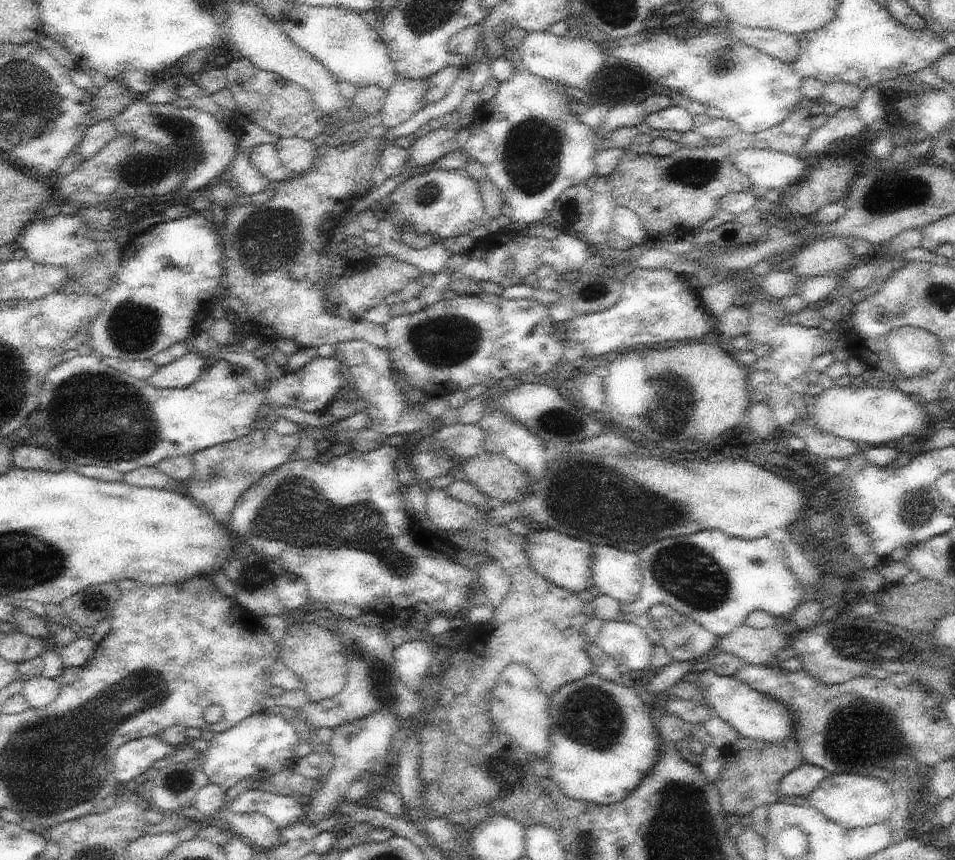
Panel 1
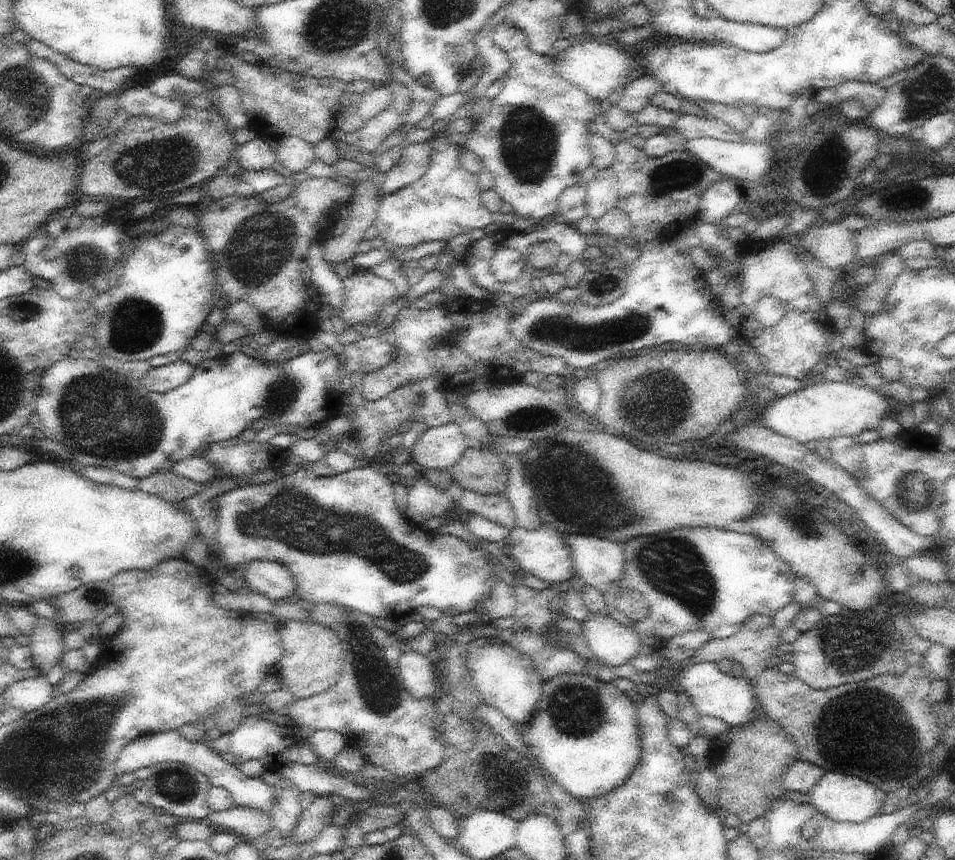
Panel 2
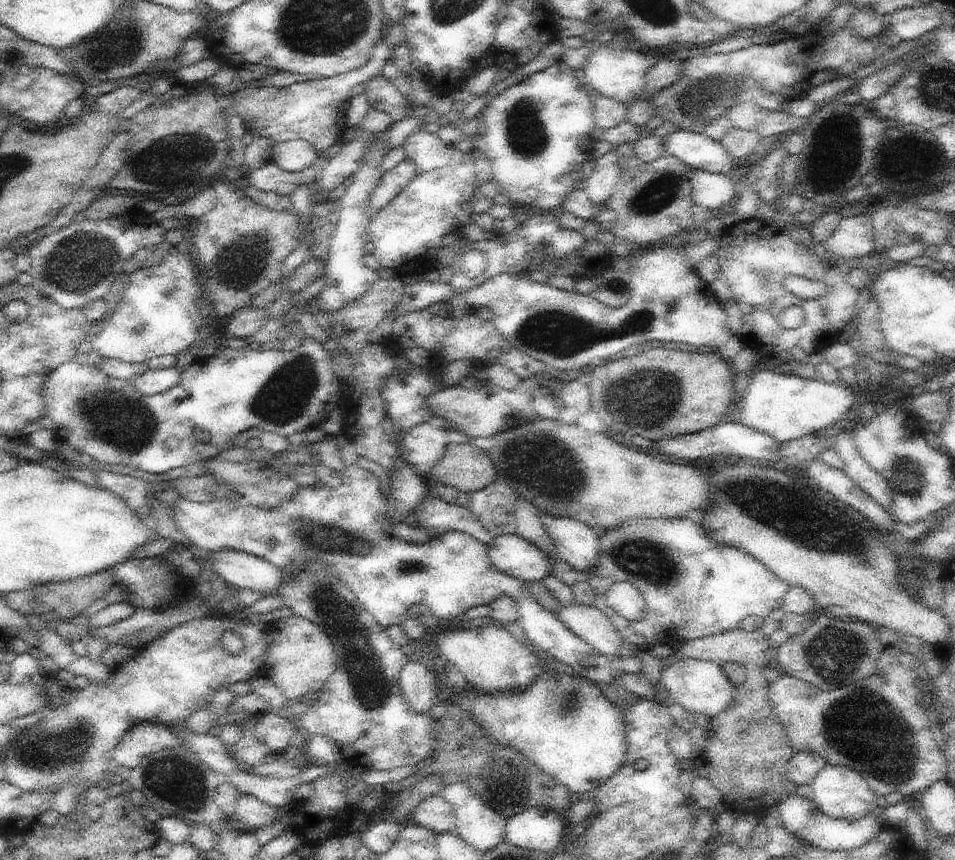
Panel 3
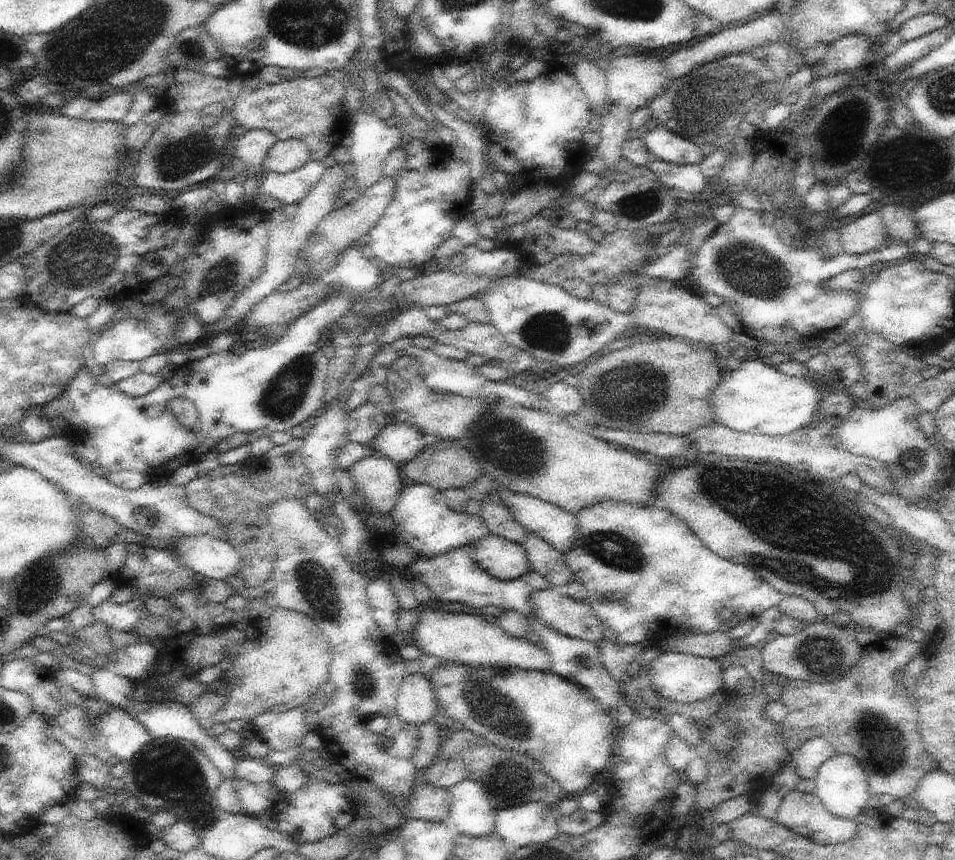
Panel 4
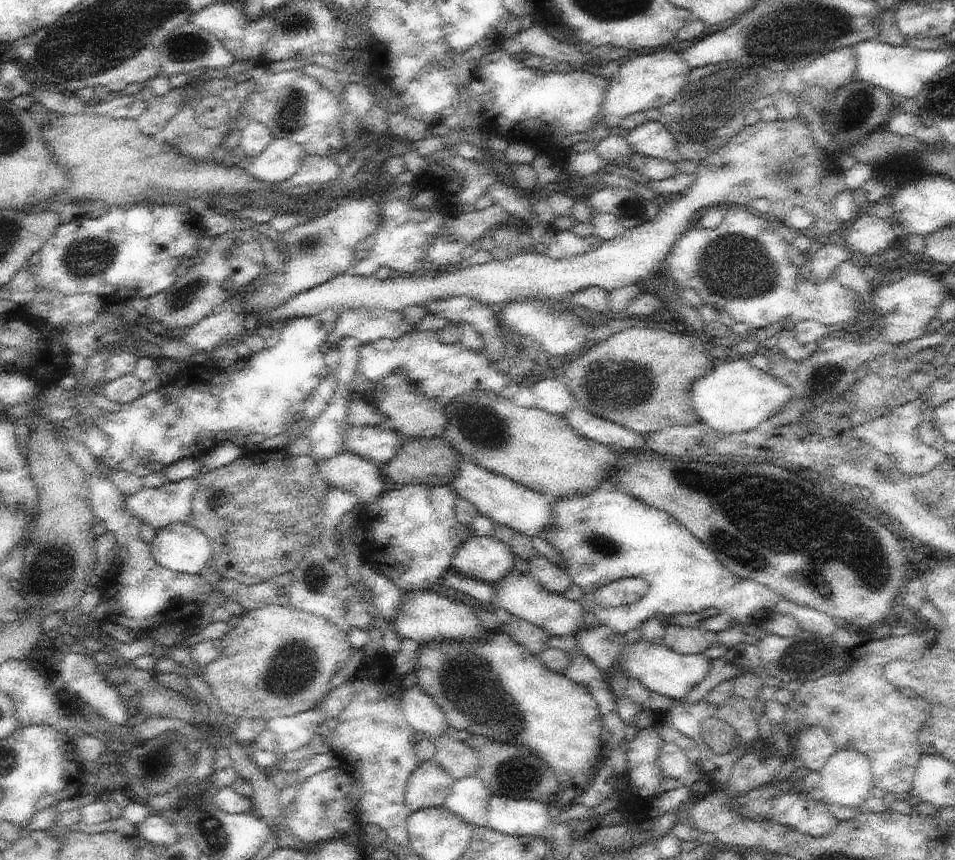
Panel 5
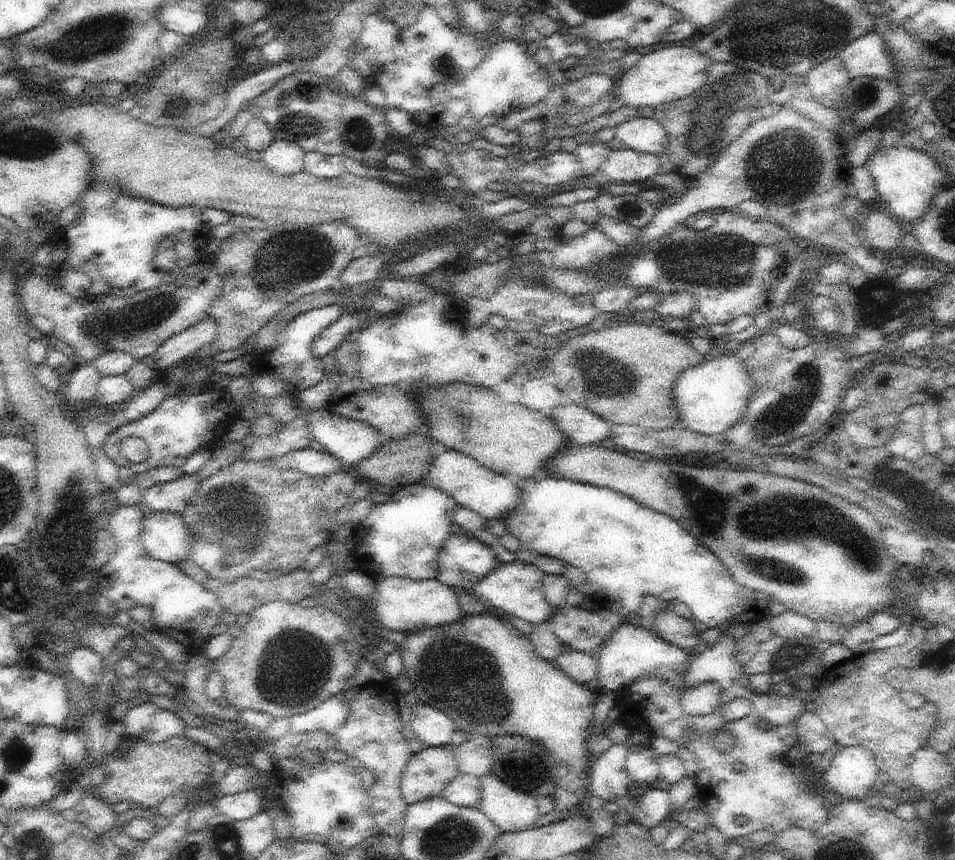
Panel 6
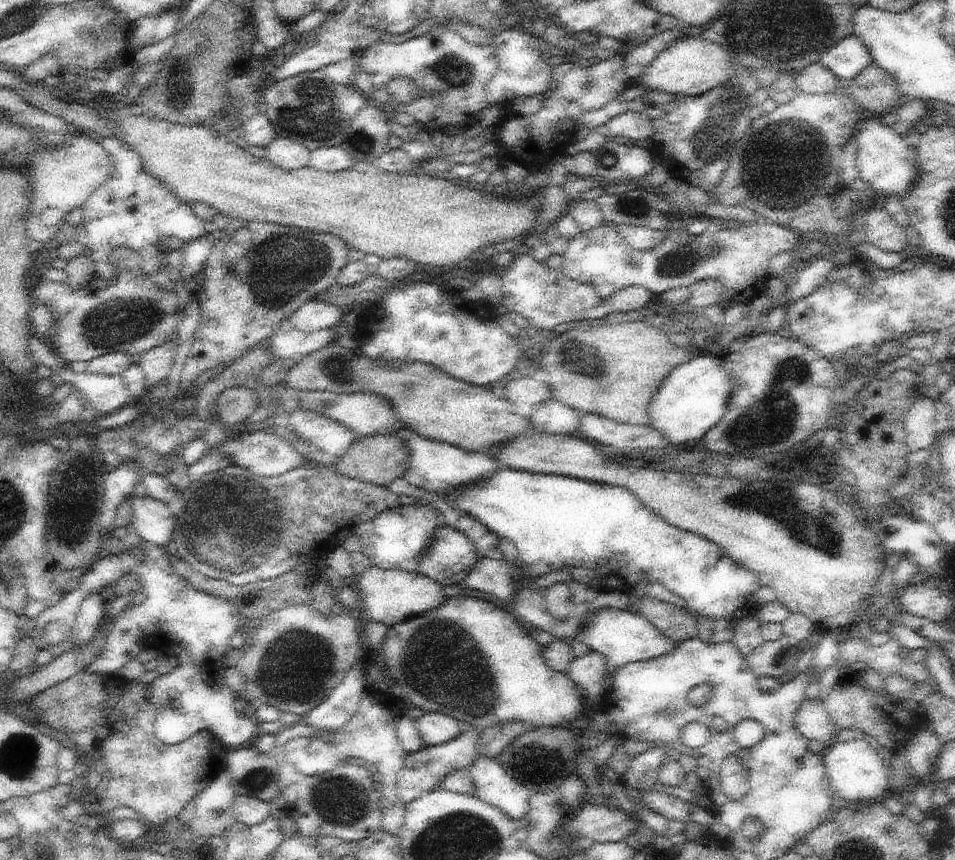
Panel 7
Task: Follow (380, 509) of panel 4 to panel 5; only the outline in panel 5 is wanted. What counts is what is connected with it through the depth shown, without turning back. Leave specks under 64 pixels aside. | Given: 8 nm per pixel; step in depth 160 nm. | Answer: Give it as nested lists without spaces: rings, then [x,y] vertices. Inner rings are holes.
[[[342,451],[334,458],[316,462],[322,478],[332,487],[353,492],[364,506],[374,502],[392,487],[381,465],[350,451]]]

